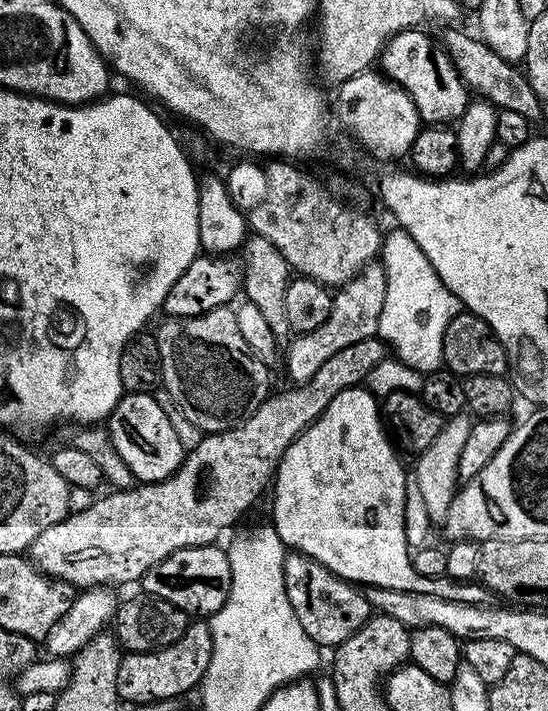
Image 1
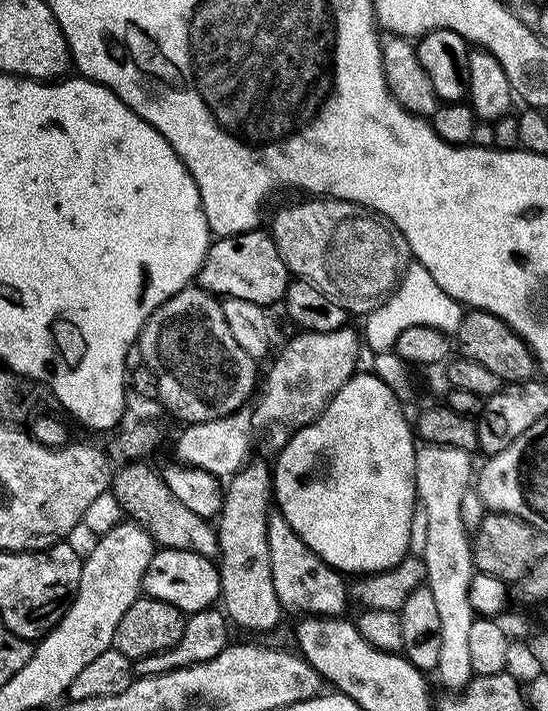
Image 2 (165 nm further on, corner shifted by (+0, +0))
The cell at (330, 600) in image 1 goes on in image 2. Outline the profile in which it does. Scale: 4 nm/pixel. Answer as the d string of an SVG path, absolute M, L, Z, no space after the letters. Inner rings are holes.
M272 510L268 514L266 540L269 543L270 571L274 582L274 593L277 594L278 602L285 613L300 612L299 614L304 616L339 617L343 617L347 613L344 611L347 610L348 604L350 605L350 588L345 577L335 568L330 567L318 554L314 554L314 550L310 550L310 546L306 546L306 542L302 542L302 538L298 538L298 534L290 526L290 522L286 522L286 518L279 510Z

